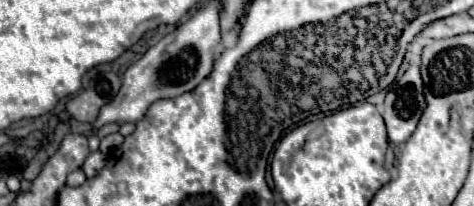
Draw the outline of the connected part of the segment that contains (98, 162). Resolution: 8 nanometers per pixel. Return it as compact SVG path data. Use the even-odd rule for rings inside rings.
M93 152L93 154L89 154L87 162L83 164L83 170L85 170L85 174L87 174L89 178L93 178L103 166L105 166L105 158L103 158L103 154Z

